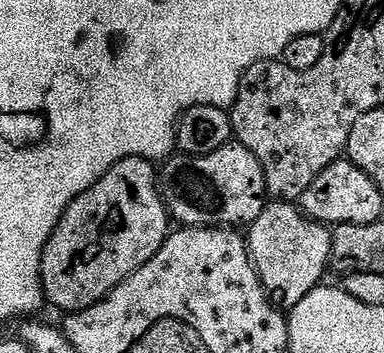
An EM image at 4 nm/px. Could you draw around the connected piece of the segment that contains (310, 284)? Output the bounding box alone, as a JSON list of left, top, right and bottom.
[248,200,332,311]

